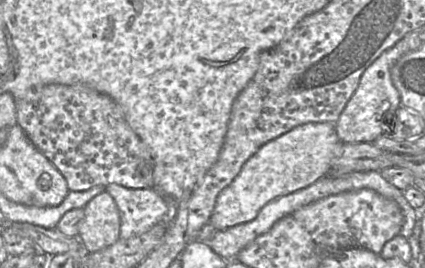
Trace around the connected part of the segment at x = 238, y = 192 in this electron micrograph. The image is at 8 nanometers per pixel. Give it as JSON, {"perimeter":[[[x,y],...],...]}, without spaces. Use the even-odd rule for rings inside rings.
{"perimeter":[[[330,122],[302,124],[265,143],[244,163],[234,180],[219,193],[209,223],[217,230],[225,230],[249,222],[270,201],[306,188],[327,176],[331,172],[332,158],[341,143],[335,124]]]}

